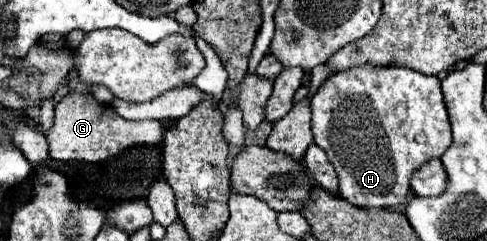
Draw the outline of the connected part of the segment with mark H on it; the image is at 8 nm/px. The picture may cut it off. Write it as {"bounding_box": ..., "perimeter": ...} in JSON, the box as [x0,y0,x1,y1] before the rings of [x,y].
{"bounding_box":[311,65,451,207],"perimeter":[[[371,65],[337,71],[311,99],[311,129],[315,143],[327,153],[339,177],[339,193],[355,207],[397,207],[409,197],[411,175],[427,161],[439,159],[451,145],[451,127],[441,95],[441,81],[435,75],[423,75],[409,67]]]}

